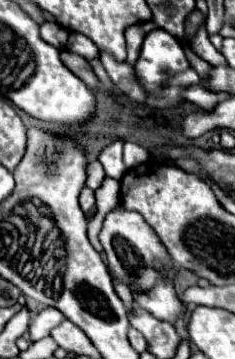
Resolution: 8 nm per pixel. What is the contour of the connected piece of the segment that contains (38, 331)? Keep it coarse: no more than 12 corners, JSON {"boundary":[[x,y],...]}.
{"boundary":[[44,309],[28,325],[30,341],[48,337],[64,321],[58,309]]}

